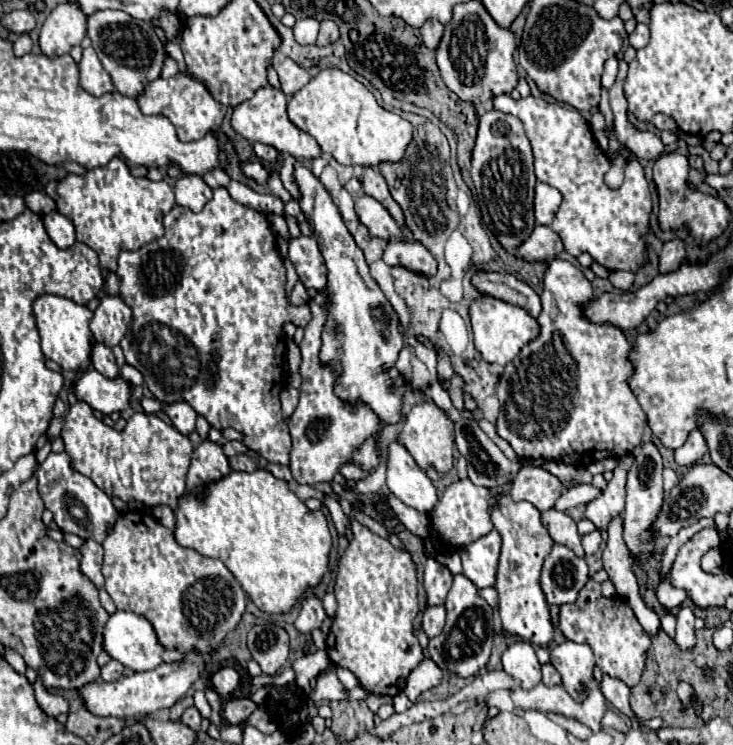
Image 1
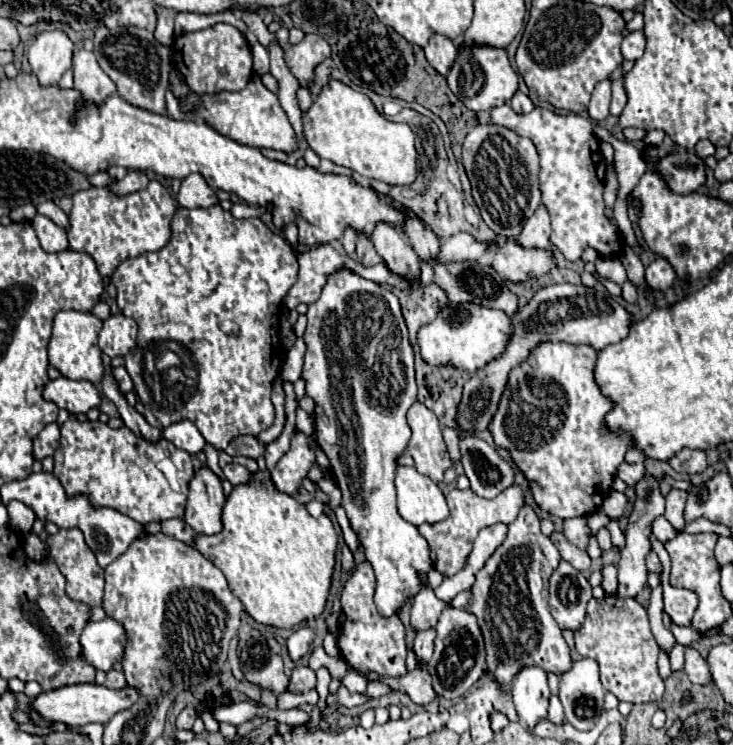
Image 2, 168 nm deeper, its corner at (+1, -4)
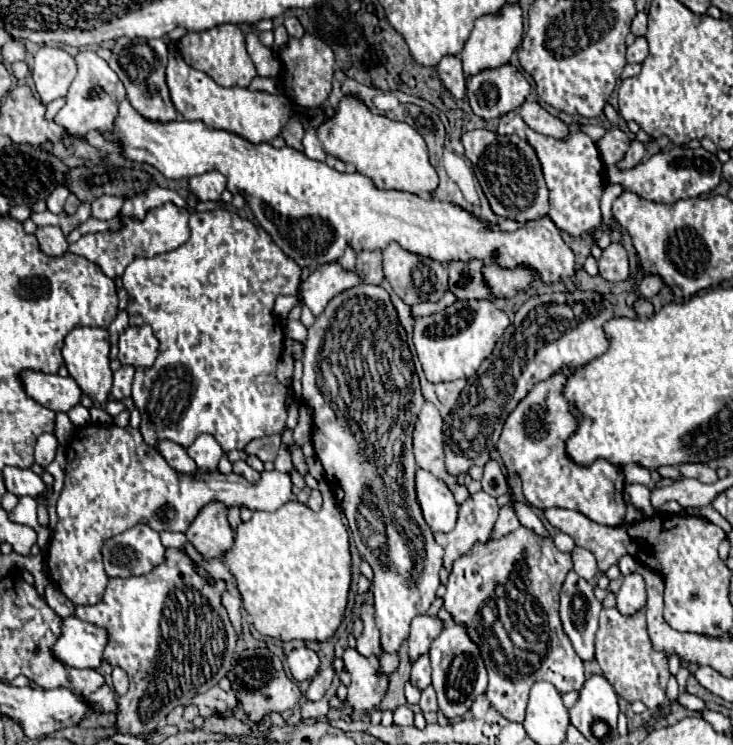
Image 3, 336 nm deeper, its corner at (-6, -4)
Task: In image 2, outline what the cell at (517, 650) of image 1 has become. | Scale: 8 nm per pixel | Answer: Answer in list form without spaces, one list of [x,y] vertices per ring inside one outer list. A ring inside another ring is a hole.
[[[538,667],[522,669],[512,685],[512,701],[520,721],[528,729],[534,729],[542,719],[548,717],[548,699],[550,689],[546,673]]]

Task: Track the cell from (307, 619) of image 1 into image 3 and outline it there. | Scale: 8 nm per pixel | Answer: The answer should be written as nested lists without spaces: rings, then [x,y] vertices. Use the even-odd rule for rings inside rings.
[[[297,647],[289,653],[287,657],[287,663],[289,663],[289,669],[291,669],[291,675],[295,681],[305,681],[305,679],[311,679],[317,669],[319,669],[319,657],[313,649],[307,649],[307,647]]]

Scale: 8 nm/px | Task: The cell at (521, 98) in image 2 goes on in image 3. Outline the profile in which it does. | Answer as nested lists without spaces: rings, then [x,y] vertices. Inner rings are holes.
[[[527,99],[519,109],[519,115],[523,117],[523,121],[537,133],[543,135],[553,135],[553,137],[565,137],[567,135],[567,127],[563,121],[559,121],[557,117],[553,117],[547,109],[543,109],[537,101]]]

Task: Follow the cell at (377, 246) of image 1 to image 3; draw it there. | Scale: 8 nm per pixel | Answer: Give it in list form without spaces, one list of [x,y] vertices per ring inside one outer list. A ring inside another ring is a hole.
[[[361,251],[357,255],[357,265],[355,265],[359,277],[363,283],[373,283],[379,285],[383,281],[383,261],[381,261],[381,251]]]

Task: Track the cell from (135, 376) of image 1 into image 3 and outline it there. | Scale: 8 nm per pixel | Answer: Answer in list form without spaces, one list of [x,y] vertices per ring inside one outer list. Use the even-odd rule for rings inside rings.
[[[121,365],[115,373],[113,373],[113,391],[111,395],[115,399],[125,399],[131,395],[131,383],[133,383],[133,373],[135,369],[131,365]]]

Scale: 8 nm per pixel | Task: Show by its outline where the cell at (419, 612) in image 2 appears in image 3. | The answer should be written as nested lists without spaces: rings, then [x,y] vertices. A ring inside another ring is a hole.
[[[417,615],[411,623],[411,633],[409,633],[409,657],[415,661],[419,655],[429,651],[429,645],[433,639],[441,633],[443,621],[439,617],[429,617],[429,615]]]

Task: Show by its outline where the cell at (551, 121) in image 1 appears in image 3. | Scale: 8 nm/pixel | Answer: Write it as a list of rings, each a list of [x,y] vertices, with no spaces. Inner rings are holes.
[[[509,111],[501,115],[497,133],[501,135],[517,133],[519,137],[525,137],[535,147],[543,167],[545,183],[549,187],[549,205],[551,205],[549,217],[561,231],[567,231],[573,237],[583,237],[583,235],[593,235],[595,229],[601,227],[599,195],[603,193],[603,187],[605,187],[603,161],[601,161],[597,145],[581,129],[579,123],[569,125],[569,133],[565,139],[555,139],[555,137],[541,135],[529,129],[529,125],[525,125],[525,121],[519,117],[517,111]]]

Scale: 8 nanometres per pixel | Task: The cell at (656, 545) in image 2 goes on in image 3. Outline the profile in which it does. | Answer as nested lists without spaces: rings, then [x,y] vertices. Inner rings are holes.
[[[626,483],[625,492],[629,495],[629,499],[631,499],[631,505],[637,507],[639,511],[643,511],[645,517],[653,517],[653,515],[657,513],[657,511],[653,509],[651,501],[649,501],[649,495],[651,495],[649,487],[639,485],[639,483]]]

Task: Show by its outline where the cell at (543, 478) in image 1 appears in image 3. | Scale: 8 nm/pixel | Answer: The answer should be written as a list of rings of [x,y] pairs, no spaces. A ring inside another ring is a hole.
[[[485,491],[471,493],[465,503],[459,507],[459,519],[451,533],[435,533],[435,541],[445,549],[441,583],[447,583],[453,561],[463,557],[473,549],[475,543],[485,543],[491,537],[493,525],[497,521],[499,505],[495,497],[489,497]]]

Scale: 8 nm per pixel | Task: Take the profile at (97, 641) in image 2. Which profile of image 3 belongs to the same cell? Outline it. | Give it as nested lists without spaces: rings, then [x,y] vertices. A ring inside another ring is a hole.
[[[77,617],[63,619],[63,633],[53,647],[59,661],[77,669],[97,669],[103,659],[103,649],[109,643],[107,629],[85,623]]]

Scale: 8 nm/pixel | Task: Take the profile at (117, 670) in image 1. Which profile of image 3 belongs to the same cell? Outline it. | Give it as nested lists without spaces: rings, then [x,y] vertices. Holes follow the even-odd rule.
[[[121,667],[113,669],[113,689],[117,691],[117,695],[125,695],[129,689],[129,679],[127,673]]]

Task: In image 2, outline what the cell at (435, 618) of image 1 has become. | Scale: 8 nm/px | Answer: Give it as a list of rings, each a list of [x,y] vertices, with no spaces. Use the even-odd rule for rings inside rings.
[[[428,629],[426,633],[418,633],[414,639],[414,653],[416,653],[416,661],[426,667],[430,657],[434,651],[434,629]]]

